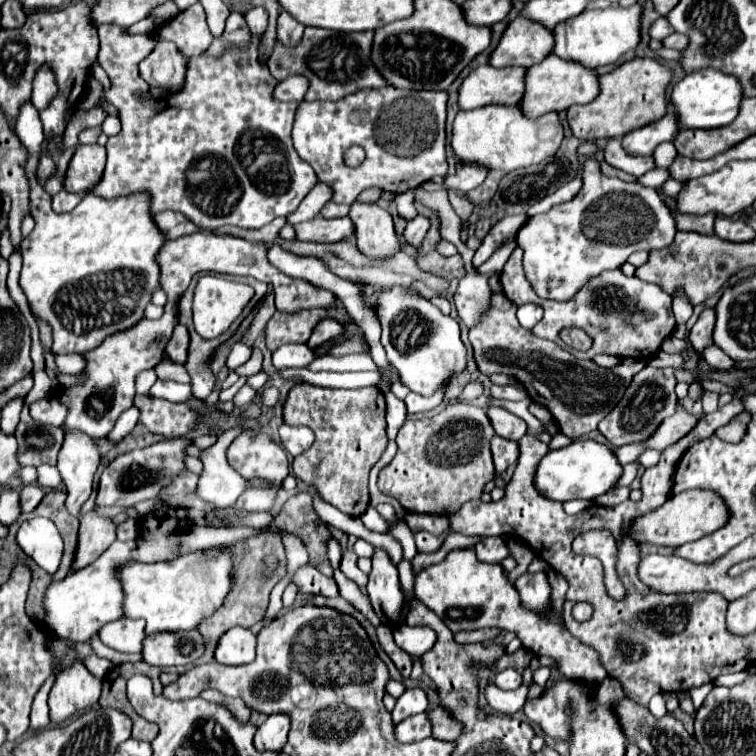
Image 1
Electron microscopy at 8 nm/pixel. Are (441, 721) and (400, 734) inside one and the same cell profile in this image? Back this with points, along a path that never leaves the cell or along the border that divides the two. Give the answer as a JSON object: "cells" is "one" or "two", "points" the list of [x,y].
{"cells":"two","points":[[426,712],[428,714],[428,719],[430,720],[430,727],[432,728],[431,737]]}

